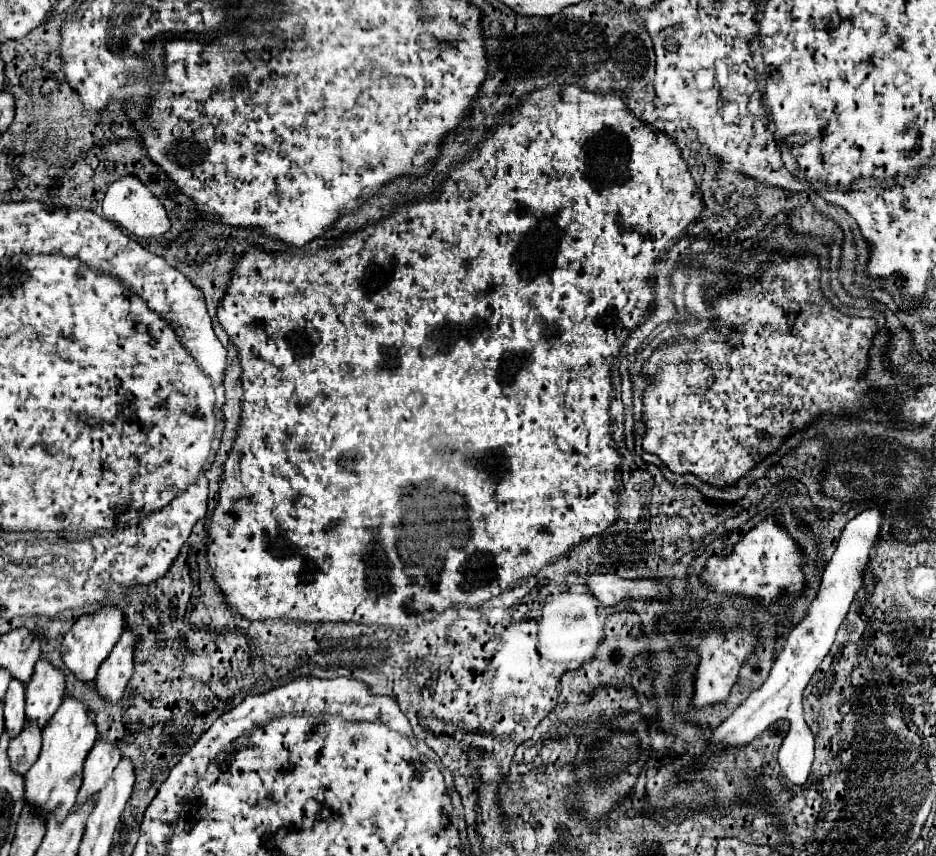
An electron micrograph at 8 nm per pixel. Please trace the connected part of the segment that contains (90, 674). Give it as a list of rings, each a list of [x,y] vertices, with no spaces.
[[[104,605],[96,613],[78,617],[78,621],[72,625],[72,629],[64,635],[64,641],[62,641],[62,659],[66,667],[78,679],[84,679],[84,681],[94,679],[98,673],[98,667],[102,665],[102,661],[110,655],[112,647],[116,645],[122,629],[124,629],[124,615],[120,615],[120,609],[114,605]]]

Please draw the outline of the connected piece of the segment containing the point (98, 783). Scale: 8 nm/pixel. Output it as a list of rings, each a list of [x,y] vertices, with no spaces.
[[[98,739],[92,745],[92,751],[88,751],[88,759],[84,759],[84,783],[78,791],[78,805],[82,805],[88,797],[96,795],[104,787],[120,757],[120,749],[114,743]]]

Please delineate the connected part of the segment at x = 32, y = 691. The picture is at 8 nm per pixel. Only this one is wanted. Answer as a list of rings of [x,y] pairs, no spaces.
[[[40,657],[34,667],[34,675],[26,687],[26,717],[36,719],[38,725],[44,727],[62,703],[64,691],[64,673],[48,659]]]

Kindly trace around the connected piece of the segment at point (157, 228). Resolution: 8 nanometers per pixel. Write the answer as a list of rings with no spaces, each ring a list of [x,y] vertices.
[[[120,177],[118,181],[114,181],[108,187],[102,205],[104,205],[104,217],[106,219],[118,223],[120,227],[124,227],[126,231],[130,231],[138,237],[156,237],[156,235],[162,235],[170,229],[170,221],[168,221],[164,205],[136,177]]]

